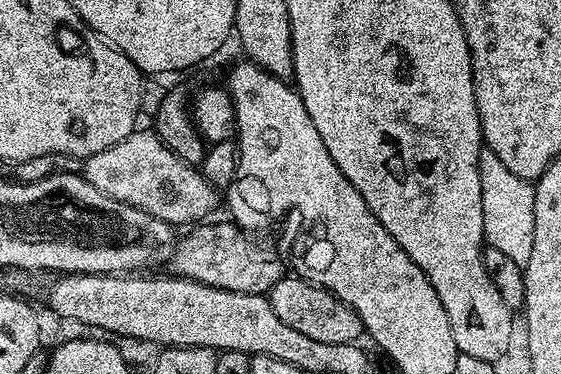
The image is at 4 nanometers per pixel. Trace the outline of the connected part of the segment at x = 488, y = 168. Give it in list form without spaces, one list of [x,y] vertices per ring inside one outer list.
[[[484,150],[480,156],[480,194],[484,206],[485,243],[489,247],[503,252],[507,258],[512,258],[512,262],[523,266],[526,265],[532,254],[532,226],[536,222],[534,184],[524,178],[516,178],[516,174],[512,174],[512,170],[505,168],[504,162],[497,160],[494,164],[489,151]]]

